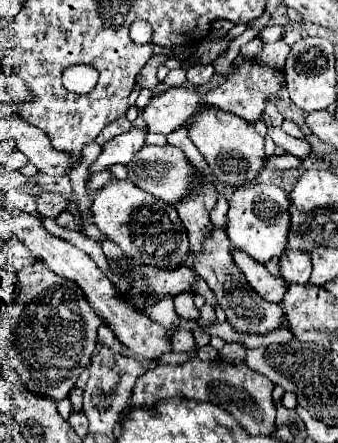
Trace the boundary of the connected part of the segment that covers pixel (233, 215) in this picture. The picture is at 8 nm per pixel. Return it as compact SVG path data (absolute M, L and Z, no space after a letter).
M249 185L239 187L229 197L227 235L235 249L245 251L259 263L275 255L283 255L289 235L289 197L275 185Z

